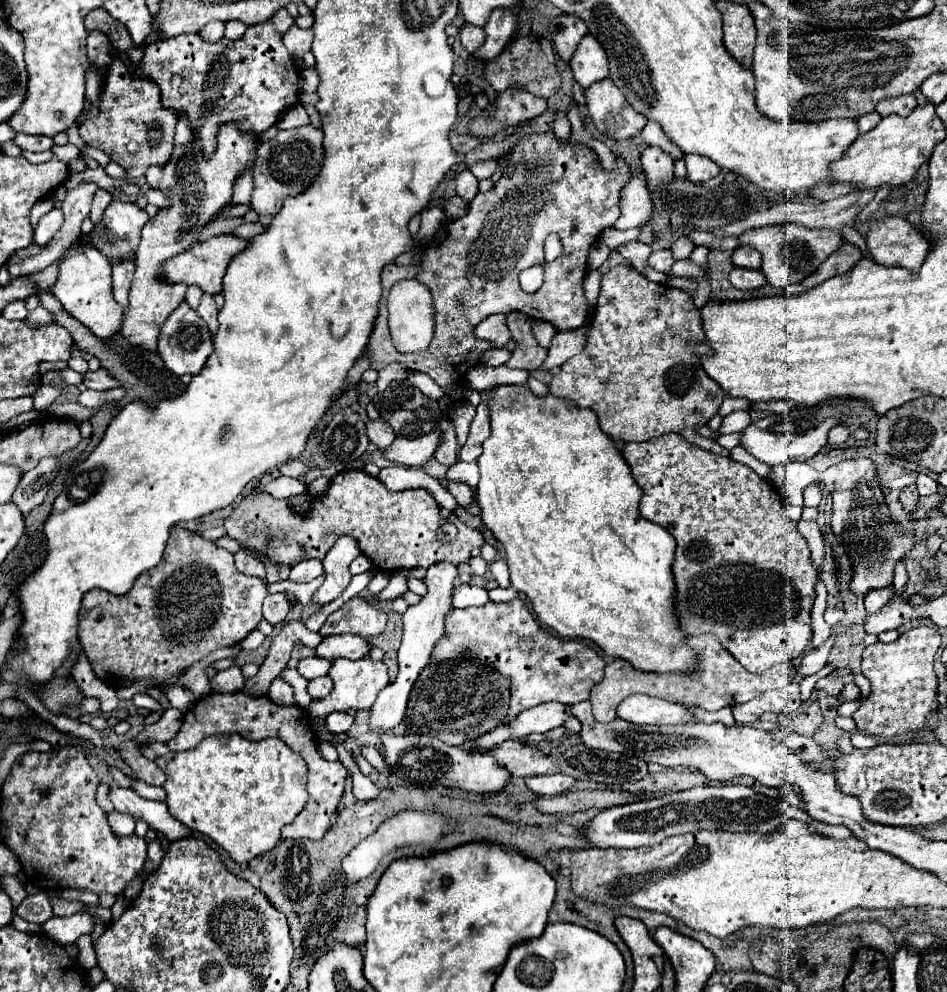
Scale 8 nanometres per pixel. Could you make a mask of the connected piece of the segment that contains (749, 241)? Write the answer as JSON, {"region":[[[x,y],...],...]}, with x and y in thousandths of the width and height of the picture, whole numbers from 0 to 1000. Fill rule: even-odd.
{"region":[[[828,226],[828,238],[824,238],[826,228],[807,228],[796,230],[792,234],[786,234],[779,242],[781,248],[794,248],[805,256],[805,276],[815,288],[830,290],[841,284],[847,284],[885,246],[889,246],[887,238],[881,238],[881,234],[868,234],[868,232],[851,232],[843,226]]]}

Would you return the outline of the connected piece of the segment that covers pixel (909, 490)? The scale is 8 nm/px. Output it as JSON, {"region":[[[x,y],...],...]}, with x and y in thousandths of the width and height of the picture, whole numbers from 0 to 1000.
{"region":[[[957,490],[952,496],[950,496],[950,506],[955,508],[957,514],[961,514],[961,510],[965,508],[965,504],[969,502],[969,496],[967,496],[967,490]]]}

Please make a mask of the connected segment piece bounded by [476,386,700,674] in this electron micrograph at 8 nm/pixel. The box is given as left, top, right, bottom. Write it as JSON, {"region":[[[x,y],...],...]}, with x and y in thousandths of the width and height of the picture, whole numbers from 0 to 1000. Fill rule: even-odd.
{"region":[[[526,389],[522,393],[522,401],[515,405],[517,411],[517,440],[511,444],[511,456],[505,462],[505,472],[507,472],[507,486],[503,490],[503,504],[509,512],[509,524],[515,530],[515,534],[524,540],[524,544],[530,546],[532,556],[534,556],[534,567],[539,575],[539,589],[558,601],[562,607],[562,613],[568,621],[570,627],[581,631],[585,637],[589,637],[596,643],[619,643],[625,645],[636,653],[640,661],[646,663],[657,663],[663,665],[674,677],[691,677],[691,679],[737,679],[739,677],[739,665],[737,657],[724,651],[724,637],[720,635],[720,629],[716,627],[712,607],[714,607],[714,597],[712,597],[712,579],[710,579],[710,567],[712,567],[712,554],[714,554],[714,544],[712,540],[701,534],[699,530],[678,522],[674,510],[678,504],[680,494],[669,486],[661,464],[657,458],[650,454],[648,446],[644,440],[640,440],[634,429],[631,421],[625,413],[621,411],[608,411],[600,405],[593,405],[585,401],[583,397],[568,401],[560,395],[555,389]]]}

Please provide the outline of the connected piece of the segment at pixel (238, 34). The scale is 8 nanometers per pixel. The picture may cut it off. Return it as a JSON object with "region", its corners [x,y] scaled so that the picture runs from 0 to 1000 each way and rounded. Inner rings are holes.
{"region":[[[243,20],[243,22],[239,22],[239,38],[243,38],[243,40],[247,40],[247,38],[256,38],[256,34],[260,32],[260,24],[256,24],[256,22],[249,22],[249,20]]]}

